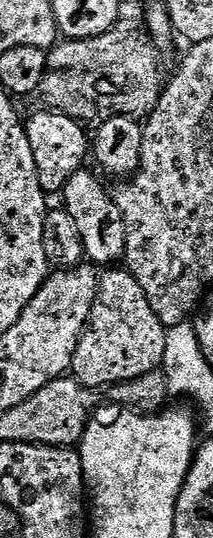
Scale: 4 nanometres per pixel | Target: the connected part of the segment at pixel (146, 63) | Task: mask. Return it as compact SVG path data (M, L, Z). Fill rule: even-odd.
M123 17L100 36L59 41L46 55L40 98L49 109L90 128L121 114L149 115L164 85L158 54L145 21Z

